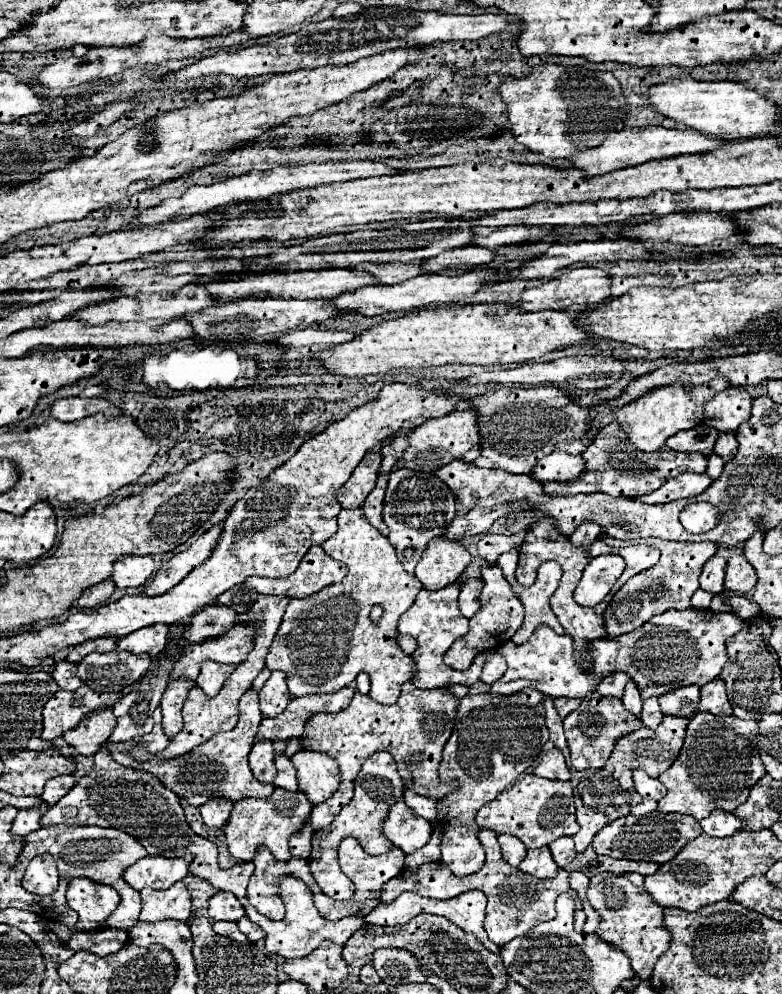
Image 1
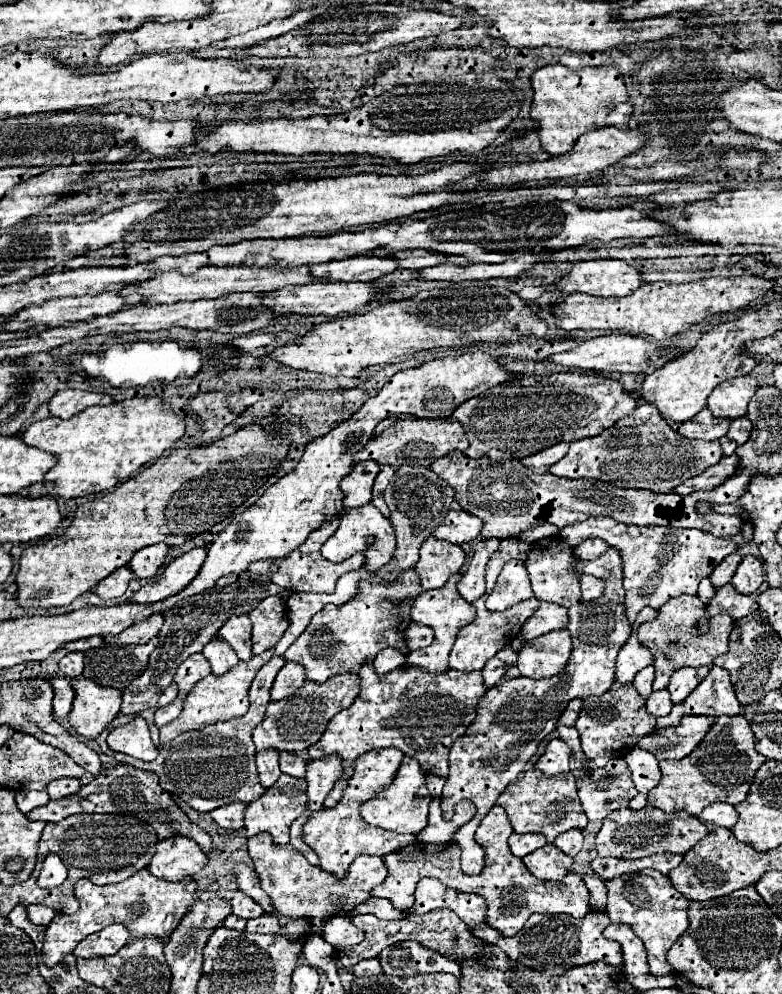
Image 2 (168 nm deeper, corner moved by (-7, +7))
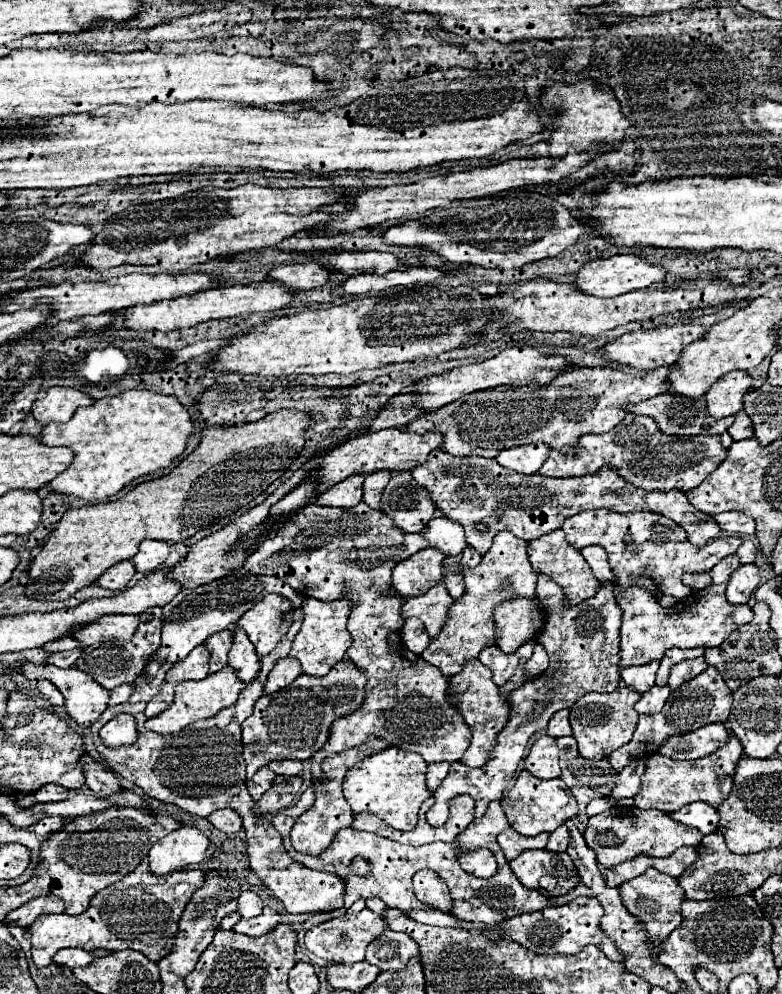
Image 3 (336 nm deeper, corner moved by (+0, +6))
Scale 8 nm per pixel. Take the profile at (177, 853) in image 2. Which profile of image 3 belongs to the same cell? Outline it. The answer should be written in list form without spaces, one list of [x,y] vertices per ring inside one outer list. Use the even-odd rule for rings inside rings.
[[[182,826],[154,842],[150,848],[150,870],[154,874],[170,874],[202,864],[206,858],[208,836],[194,826]]]

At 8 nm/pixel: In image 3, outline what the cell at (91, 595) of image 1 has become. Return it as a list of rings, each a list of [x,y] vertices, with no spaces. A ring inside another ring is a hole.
[[[122,560],[120,564],[116,566],[110,566],[102,578],[98,580],[98,584],[102,588],[108,588],[108,590],[122,590],[128,586],[128,582],[134,578],[136,570],[134,570],[134,564],[130,560]]]

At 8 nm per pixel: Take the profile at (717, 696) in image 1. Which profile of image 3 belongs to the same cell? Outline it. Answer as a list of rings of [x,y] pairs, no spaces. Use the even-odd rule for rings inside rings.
[[[708,666],[708,670],[704,670],[700,676],[692,678],[686,684],[682,684],[680,688],[672,690],[666,706],[658,714],[652,714],[652,716],[642,714],[632,740],[626,746],[614,750],[614,754],[610,754],[610,758],[608,758],[608,762],[612,764],[612,768],[616,772],[620,772],[634,758],[646,758],[646,756],[658,752],[658,746],[662,746],[662,742],[666,738],[670,738],[672,734],[686,734],[686,732],[706,726],[706,724],[726,722],[728,714],[730,714],[730,704],[732,704],[730,688],[726,686],[726,682],[718,670],[714,666]]]

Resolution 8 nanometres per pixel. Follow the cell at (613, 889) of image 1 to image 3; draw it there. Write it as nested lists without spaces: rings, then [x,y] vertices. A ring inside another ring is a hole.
[[[650,868],[642,876],[624,882],[620,886],[620,894],[622,894],[624,906],[630,910],[630,914],[634,914],[636,918],[640,918],[644,922],[650,944],[660,944],[682,922],[680,904],[684,900],[684,892],[682,892],[682,886],[678,884],[678,880],[668,874],[662,874],[654,868]]]

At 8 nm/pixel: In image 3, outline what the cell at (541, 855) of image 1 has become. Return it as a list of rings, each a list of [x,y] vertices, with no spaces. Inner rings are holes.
[[[526,850],[510,860],[512,872],[526,888],[544,892],[548,898],[564,896],[578,886],[578,870],[566,852]]]

